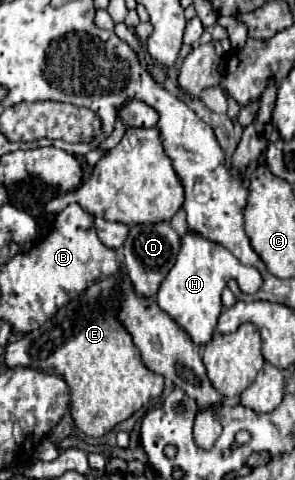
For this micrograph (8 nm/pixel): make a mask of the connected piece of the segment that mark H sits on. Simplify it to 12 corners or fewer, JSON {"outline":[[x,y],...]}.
{"outline":[[196,232],[180,238],[156,302],[208,344],[230,278],[254,294],[260,272]]}

